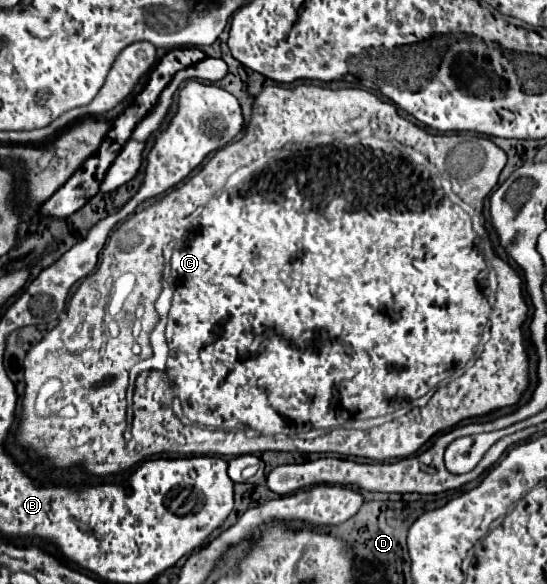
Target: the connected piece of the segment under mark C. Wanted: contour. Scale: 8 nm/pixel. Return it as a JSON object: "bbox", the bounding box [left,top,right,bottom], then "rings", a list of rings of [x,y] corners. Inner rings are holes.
{"bbox":[17,84,529,476],"rings":[[[279,84],[267,86],[253,102],[251,122],[241,140],[229,142],[227,146],[217,150],[209,158],[209,162],[205,166],[201,166],[201,170],[195,176],[186,179],[181,186],[175,186],[153,205],[131,214],[125,222],[121,222],[111,232],[107,244],[101,250],[101,264],[97,266],[95,274],[89,274],[79,284],[79,290],[71,296],[67,312],[65,312],[67,316],[63,316],[63,320],[51,332],[47,332],[45,338],[41,342],[37,342],[25,356],[27,388],[25,388],[25,398],[23,398],[23,422],[19,426],[17,442],[27,446],[29,450],[33,450],[37,454],[37,458],[47,460],[49,468],[67,468],[73,464],[81,464],[87,472],[97,474],[97,476],[119,473],[121,470],[119,464],[121,464],[121,458],[125,452],[123,426],[125,426],[125,408],[127,408],[125,394],[127,394],[127,386],[129,386],[129,370],[139,360],[153,356],[149,337],[153,326],[159,320],[157,312],[153,312],[153,310],[155,310],[155,302],[165,286],[173,288],[173,306],[169,310],[169,322],[165,328],[169,354],[171,354],[169,356],[169,376],[167,376],[167,372],[152,370],[141,373],[136,379],[135,398],[133,398],[132,405],[131,440],[127,442],[127,450],[131,450],[131,454],[137,454],[137,458],[139,458],[137,462],[145,460],[153,454],[163,454],[163,452],[183,456],[199,456],[199,454],[243,456],[243,454],[255,454],[255,452],[265,452],[265,450],[337,452],[343,456],[359,456],[359,458],[371,458],[371,460],[381,462],[387,458],[405,458],[405,456],[415,454],[433,434],[449,430],[451,426],[459,424],[465,418],[483,416],[483,414],[489,414],[491,410],[513,406],[527,388],[527,370],[529,370],[529,362],[527,362],[525,346],[523,346],[523,332],[521,332],[521,324],[525,322],[525,312],[527,312],[527,304],[523,302],[523,294],[521,294],[521,278],[506,261],[493,258],[492,265],[497,272],[499,288],[495,292],[493,328],[491,328],[490,338],[491,324],[485,328],[489,312],[491,312],[489,300],[485,296],[489,270],[487,270],[487,262],[485,262],[483,254],[475,250],[475,240],[479,236],[482,239],[486,238],[484,235],[488,235],[483,216],[483,200],[497,184],[505,162],[507,162],[505,152],[491,138],[479,138],[477,134],[473,136],[473,133],[466,132],[431,134],[431,132],[419,128],[417,124],[401,118],[394,104],[379,100],[373,92],[369,92],[365,88],[347,88],[347,86],[331,86],[331,84],[321,84],[321,86],[319,84],[299,84],[295,88],[283,88]],[[337,192],[357,192],[357,206],[353,202],[349,202],[343,194],[337,194]],[[85,350],[93,352],[93,358],[87,358],[87,360],[93,360],[93,366],[91,366],[93,376],[79,374],[79,366],[83,360],[81,354],[85,354]],[[451,370],[453,370],[451,377],[444,383],[457,375],[463,374],[463,376],[459,376],[457,380],[451,380],[445,386],[439,386],[437,392],[431,390],[437,382],[447,378]],[[427,390],[430,391],[422,398],[411,402],[413,406],[421,408],[407,412],[403,418],[385,422],[385,424],[369,428],[369,430],[354,430],[355,414],[361,418],[383,416],[383,414],[389,414],[391,410],[395,410],[397,402],[409,402]],[[175,396],[179,396],[179,400],[181,400],[186,421],[181,422],[177,418],[177,414],[171,410],[171,402]]]}

